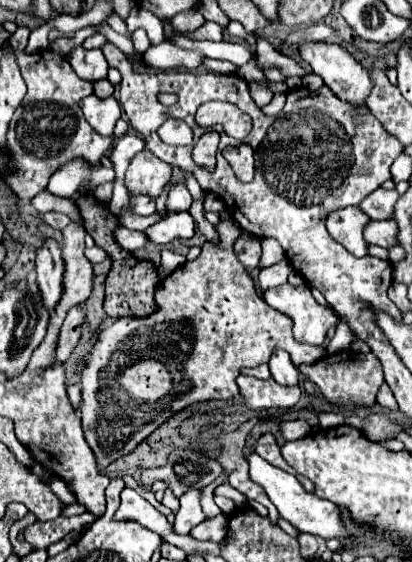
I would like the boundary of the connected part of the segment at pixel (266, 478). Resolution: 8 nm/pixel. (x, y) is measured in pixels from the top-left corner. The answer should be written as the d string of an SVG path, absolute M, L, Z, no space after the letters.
M256 452L246 454L246 462L248 462L250 480L264 488L266 496L270 498L270 502L278 508L278 514L284 520L288 520L296 530L308 532L308 534L314 534L314 536L320 536L320 538L342 538L342 536L348 536L348 528L340 522L340 510L338 510L336 504L306 492L302 488L302 484L296 480L296 476L272 466L272 464L268 464Z

